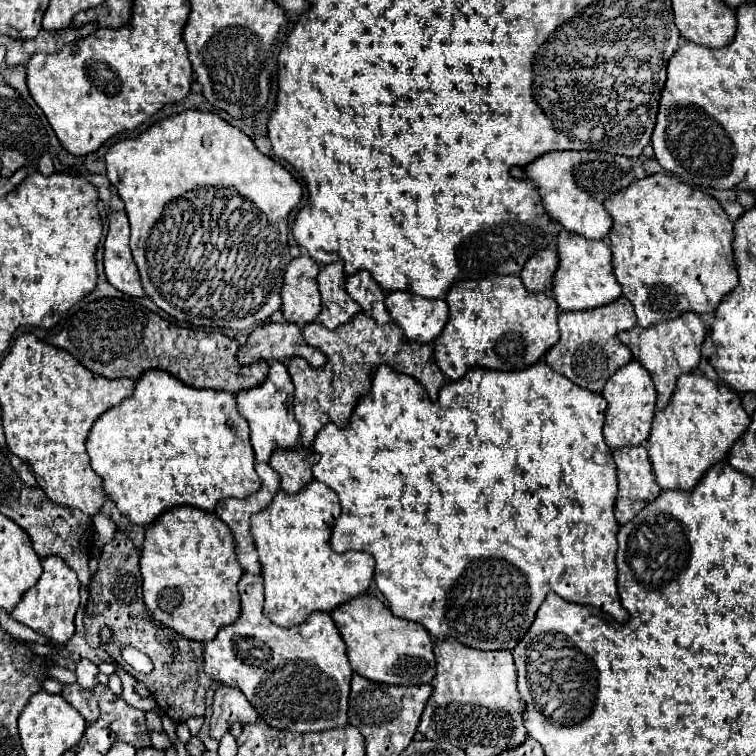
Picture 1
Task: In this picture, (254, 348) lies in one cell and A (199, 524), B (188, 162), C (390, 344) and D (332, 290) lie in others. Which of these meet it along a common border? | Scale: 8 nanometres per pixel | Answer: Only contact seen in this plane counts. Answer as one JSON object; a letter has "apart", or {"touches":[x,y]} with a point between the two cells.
{"A":"apart","B":{"touches":[257,326]},"C":{"touches":[311,346]},"D":"apart"}

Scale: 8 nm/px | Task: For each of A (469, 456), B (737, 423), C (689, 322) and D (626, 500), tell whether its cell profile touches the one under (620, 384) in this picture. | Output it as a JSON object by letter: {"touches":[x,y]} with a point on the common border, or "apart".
{"A":{"touches":[604,422]},"B":{"touches":[650,428]},"C":{"touches":[652,381]},"D":{"touches":[629,445]}}

